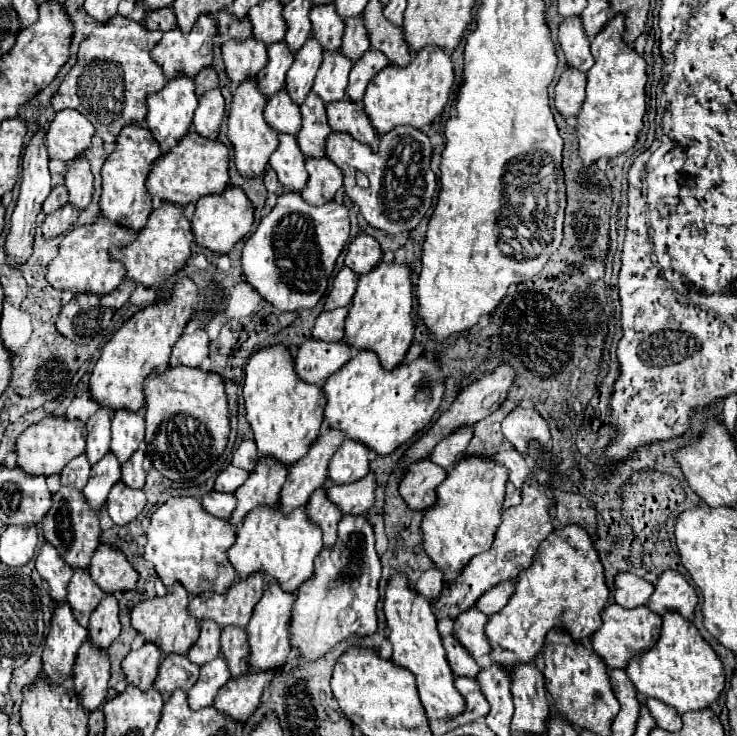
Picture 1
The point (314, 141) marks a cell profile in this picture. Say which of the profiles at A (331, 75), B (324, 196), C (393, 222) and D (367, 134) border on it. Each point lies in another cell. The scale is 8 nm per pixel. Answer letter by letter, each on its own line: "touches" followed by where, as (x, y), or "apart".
A: touches (319, 98)
B: touches (315, 157)
C: touches (325, 143)
D: touches (327, 119)

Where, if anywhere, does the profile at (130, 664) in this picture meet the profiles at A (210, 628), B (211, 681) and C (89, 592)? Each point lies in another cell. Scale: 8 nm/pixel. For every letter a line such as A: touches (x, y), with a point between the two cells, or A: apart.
A: apart
B: apart
C: apart

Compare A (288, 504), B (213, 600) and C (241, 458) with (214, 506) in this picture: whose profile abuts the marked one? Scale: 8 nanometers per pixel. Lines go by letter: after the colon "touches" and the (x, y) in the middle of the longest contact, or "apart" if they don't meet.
A: apart
B: apart
C: apart

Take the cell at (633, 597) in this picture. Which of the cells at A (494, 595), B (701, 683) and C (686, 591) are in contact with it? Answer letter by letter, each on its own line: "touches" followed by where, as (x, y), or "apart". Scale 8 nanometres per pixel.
A: apart
B: apart
C: touches (650, 595)

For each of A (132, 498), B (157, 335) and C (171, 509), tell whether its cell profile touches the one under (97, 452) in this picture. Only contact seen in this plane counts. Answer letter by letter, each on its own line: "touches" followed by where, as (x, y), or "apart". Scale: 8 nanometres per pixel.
A: apart
B: touches (105, 407)
C: apart

